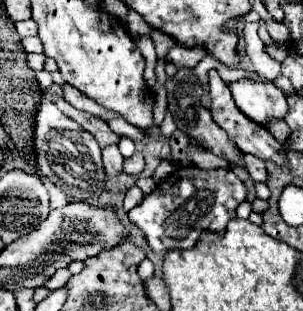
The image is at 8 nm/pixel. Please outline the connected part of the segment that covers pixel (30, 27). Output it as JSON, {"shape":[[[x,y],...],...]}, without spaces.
{"shape":[[[28,19],[28,21],[20,21],[16,23],[16,31],[20,37],[26,37],[26,35],[36,35],[38,33],[38,25],[34,23],[34,19]]]}

